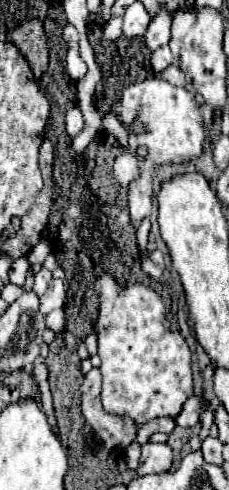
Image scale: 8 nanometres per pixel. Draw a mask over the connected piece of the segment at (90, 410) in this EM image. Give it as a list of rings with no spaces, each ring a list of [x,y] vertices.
[[[93,368],[81,384],[83,416],[107,448],[127,448],[137,436],[137,424],[129,418],[107,414],[101,406],[99,392],[101,392],[101,372]]]

